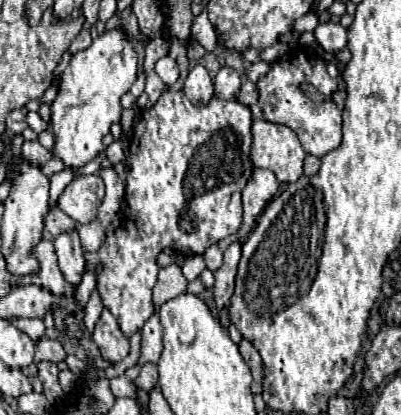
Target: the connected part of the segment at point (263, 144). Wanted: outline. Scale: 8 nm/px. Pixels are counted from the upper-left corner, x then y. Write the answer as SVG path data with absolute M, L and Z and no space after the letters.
M267 120L253 122L251 160L257 168L271 170L279 182L297 182L303 174L305 150L297 134Z

